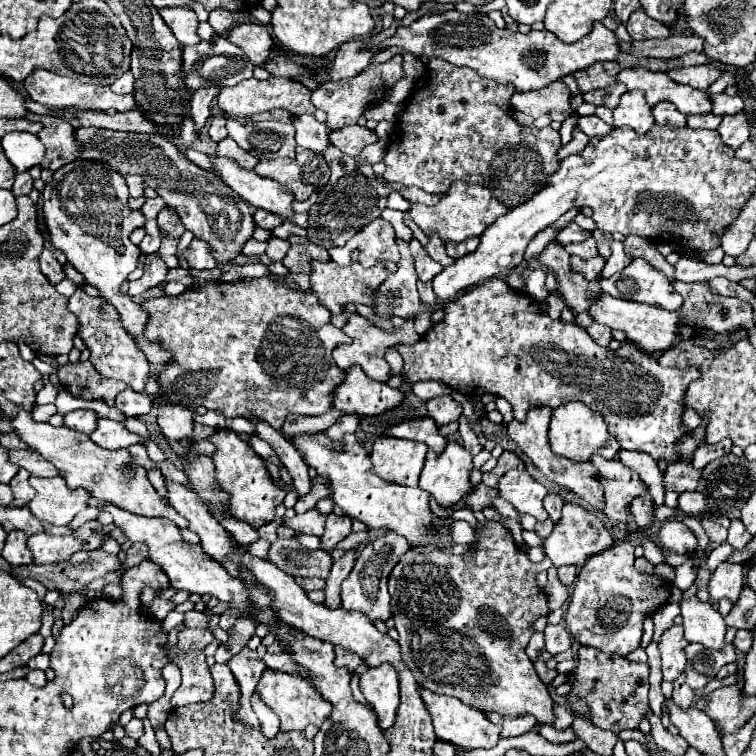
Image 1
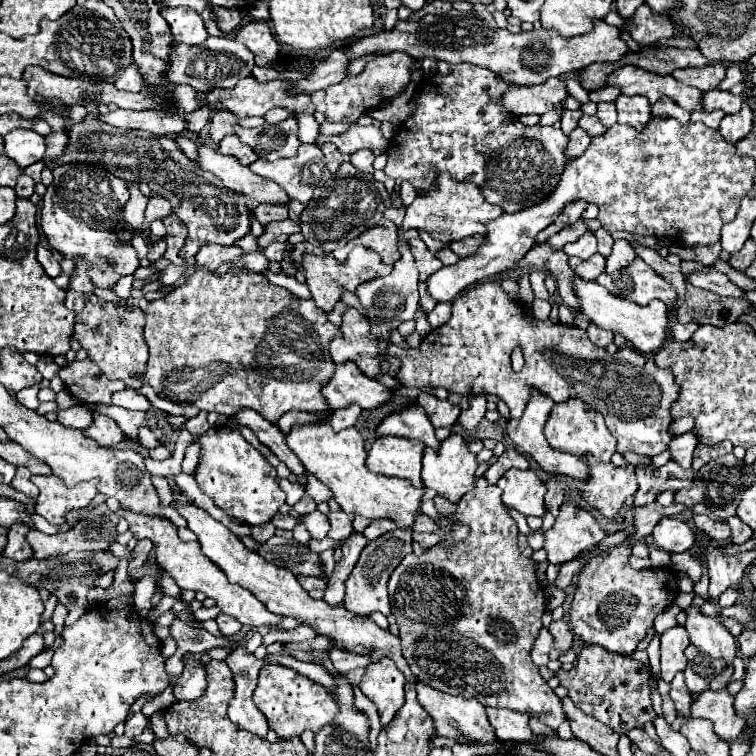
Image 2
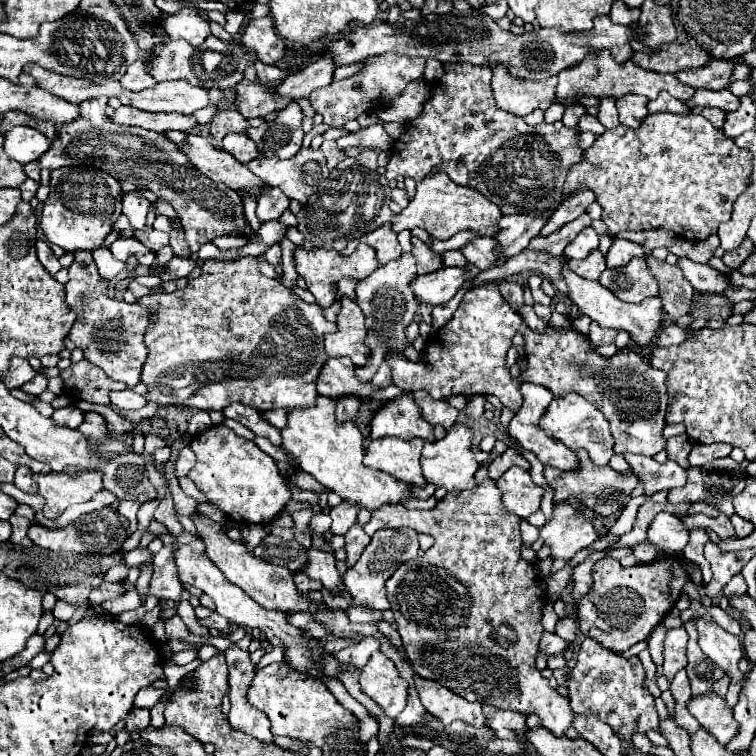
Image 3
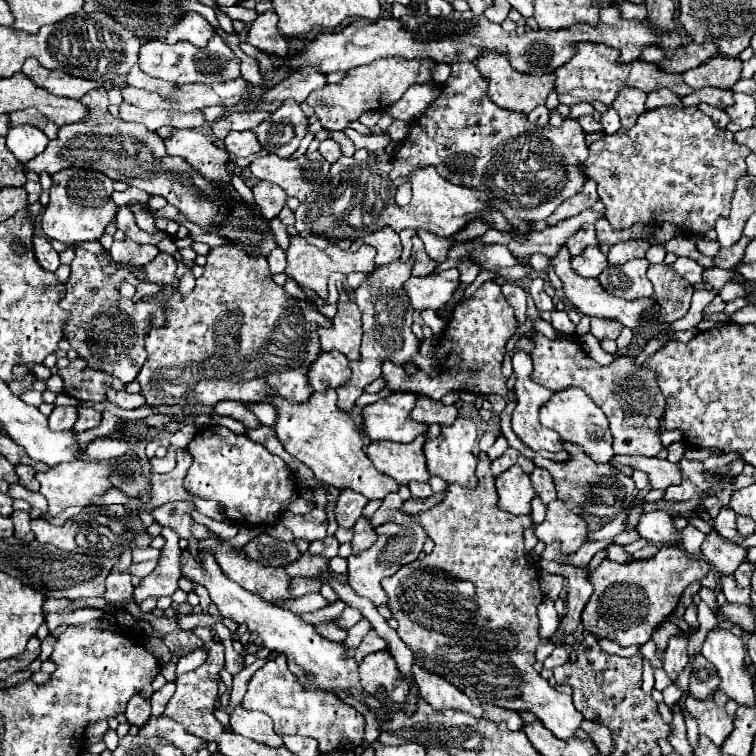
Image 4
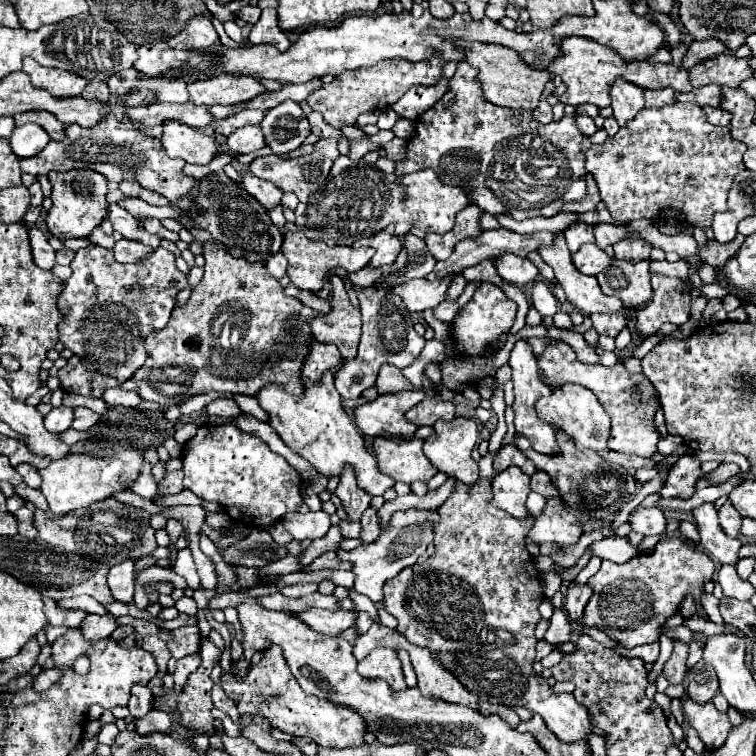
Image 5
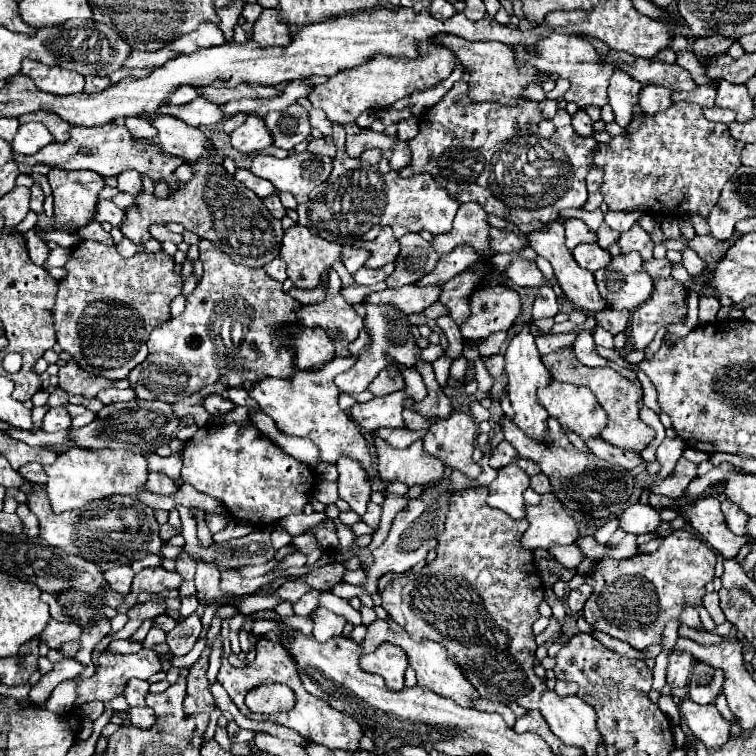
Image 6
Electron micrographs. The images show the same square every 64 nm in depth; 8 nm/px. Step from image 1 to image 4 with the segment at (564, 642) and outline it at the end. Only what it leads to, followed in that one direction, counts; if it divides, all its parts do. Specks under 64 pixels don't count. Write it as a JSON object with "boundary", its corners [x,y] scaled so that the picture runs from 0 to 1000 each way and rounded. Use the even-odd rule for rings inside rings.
{"boundary":[[[725,742],[722,754],[728,759],[743,759],[751,767],[751,788],[749,788],[751,810],[743,817],[746,820],[743,833],[757,839],[765,831],[770,807],[772,807],[772,802],[775,802],[775,796],[780,794],[780,786],[783,786],[783,772],[775,762],[775,751],[762,751],[757,746]]]}

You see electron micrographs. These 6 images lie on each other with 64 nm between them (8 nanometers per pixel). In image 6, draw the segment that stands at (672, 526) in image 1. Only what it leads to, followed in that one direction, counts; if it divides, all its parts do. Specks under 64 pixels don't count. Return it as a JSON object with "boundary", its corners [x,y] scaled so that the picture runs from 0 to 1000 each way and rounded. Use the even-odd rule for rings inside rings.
{"boundary":[[[836,667],[831,669],[820,683],[820,698],[828,706],[854,706],[868,701],[868,696],[873,693],[873,683],[870,675],[857,669],[857,667]]]}

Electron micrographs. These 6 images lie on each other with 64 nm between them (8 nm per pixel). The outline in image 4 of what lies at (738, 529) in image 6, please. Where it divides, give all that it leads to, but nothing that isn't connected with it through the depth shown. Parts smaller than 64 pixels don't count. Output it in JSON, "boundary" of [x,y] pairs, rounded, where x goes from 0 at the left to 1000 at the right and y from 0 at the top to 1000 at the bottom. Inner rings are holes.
{"boundary":[[[955,672],[952,680],[947,683],[947,701],[952,704],[952,709],[971,714],[976,701],[974,701],[974,677],[968,672]]]}

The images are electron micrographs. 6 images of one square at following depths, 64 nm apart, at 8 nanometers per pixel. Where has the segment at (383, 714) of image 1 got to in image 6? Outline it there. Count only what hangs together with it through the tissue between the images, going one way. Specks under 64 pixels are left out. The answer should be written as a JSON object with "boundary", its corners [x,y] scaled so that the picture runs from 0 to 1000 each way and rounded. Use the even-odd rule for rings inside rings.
{"boundary":[[[511,849],[500,854],[492,865],[481,865],[476,870],[476,881],[484,889],[503,892],[511,899],[511,907],[516,907],[516,913],[534,910],[534,886],[540,881],[540,870],[529,854]]]}

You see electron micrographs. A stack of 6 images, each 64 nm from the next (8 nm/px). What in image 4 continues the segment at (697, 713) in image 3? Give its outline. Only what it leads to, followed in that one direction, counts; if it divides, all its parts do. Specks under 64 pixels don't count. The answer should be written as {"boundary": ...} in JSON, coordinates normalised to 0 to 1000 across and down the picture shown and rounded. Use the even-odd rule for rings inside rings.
{"boundary":[[[910,921],[905,926],[907,942],[923,955],[923,966],[929,974],[937,974],[947,987],[955,987],[960,974],[968,966],[968,950],[960,944],[958,937],[950,937],[942,923],[918,926]]]}

